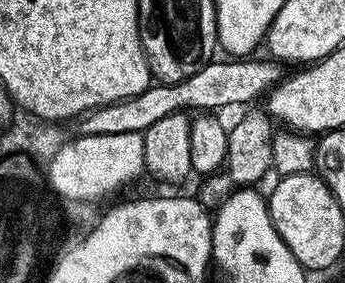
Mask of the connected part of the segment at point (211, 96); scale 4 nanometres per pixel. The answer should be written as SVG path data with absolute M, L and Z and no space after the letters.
M212 59L199 68L189 79L178 81L172 85L152 83L141 95L133 95L124 101L102 105L78 118L78 136L89 135L129 135L143 134L146 129L153 127L165 115L173 115L180 111L220 111L230 105L250 106L258 99L266 98L267 94L284 80L284 66L274 59L267 61L251 61L255 59Z

